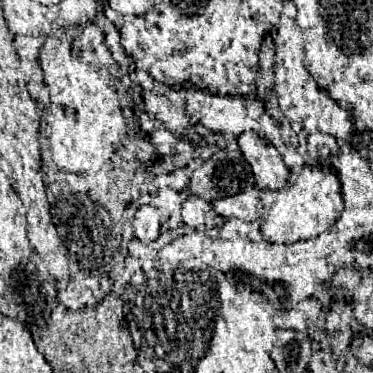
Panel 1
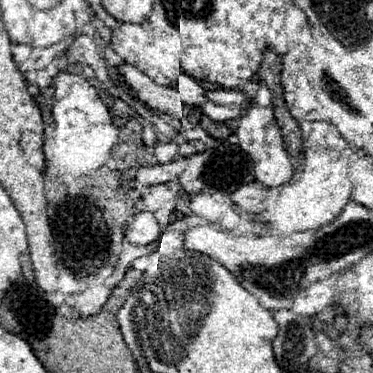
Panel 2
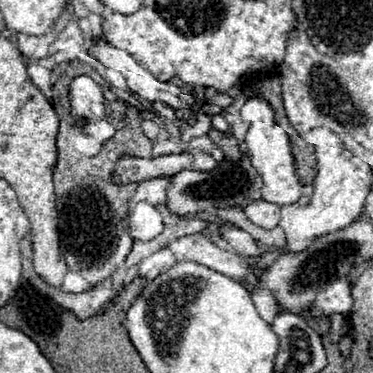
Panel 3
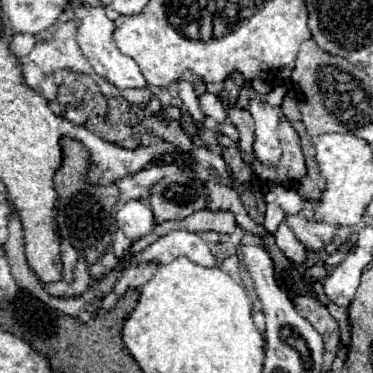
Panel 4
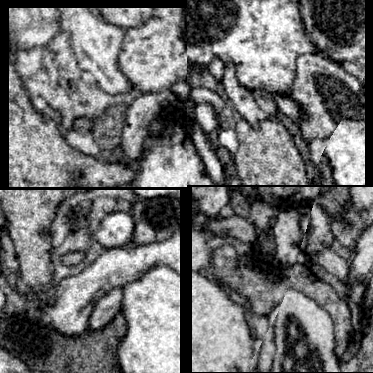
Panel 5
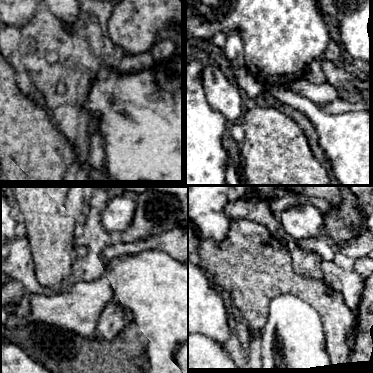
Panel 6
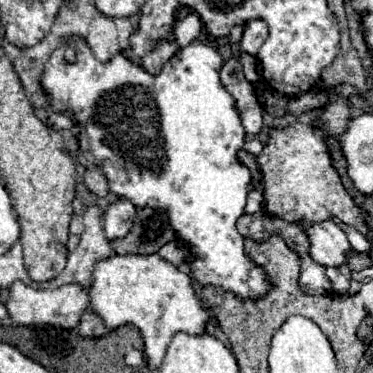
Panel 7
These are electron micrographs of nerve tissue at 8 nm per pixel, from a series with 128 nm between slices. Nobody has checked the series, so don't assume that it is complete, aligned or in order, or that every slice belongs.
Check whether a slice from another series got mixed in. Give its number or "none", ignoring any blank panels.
none

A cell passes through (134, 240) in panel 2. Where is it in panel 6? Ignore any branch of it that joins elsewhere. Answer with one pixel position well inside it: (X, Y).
(119, 212)

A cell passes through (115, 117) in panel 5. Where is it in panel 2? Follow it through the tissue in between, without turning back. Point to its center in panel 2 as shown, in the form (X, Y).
(88, 209)

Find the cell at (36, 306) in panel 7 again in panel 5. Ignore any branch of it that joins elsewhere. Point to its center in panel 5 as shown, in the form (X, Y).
(73, 304)

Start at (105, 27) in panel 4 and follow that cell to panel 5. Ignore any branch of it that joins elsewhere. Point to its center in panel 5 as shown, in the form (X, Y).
(97, 44)

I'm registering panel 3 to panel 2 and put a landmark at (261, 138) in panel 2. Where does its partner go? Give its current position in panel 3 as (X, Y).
(265, 149)

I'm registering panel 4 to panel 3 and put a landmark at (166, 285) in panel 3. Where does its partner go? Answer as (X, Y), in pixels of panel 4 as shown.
(161, 283)

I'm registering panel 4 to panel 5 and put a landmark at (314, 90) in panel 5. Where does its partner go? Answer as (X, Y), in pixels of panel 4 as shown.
(326, 84)

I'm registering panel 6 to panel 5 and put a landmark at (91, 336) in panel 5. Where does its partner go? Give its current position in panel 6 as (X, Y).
(109, 333)

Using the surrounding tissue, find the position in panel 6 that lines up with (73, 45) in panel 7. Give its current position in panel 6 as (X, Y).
(61, 32)

